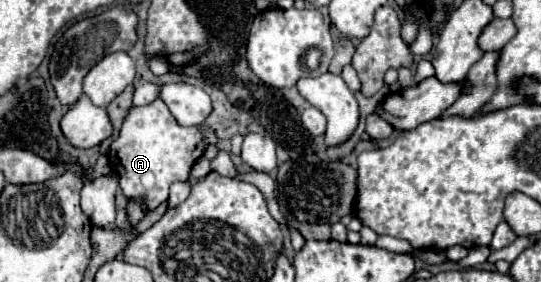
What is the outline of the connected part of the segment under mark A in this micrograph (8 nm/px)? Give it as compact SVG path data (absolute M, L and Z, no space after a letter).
M161 99L145 107L131 107L123 119L117 139L109 149L111 169L119 177L125 197L147 197L149 209L167 201L169 187L175 181L187 181L191 165L203 155L203 135L197 127L183 127L175 121L171 111Z

